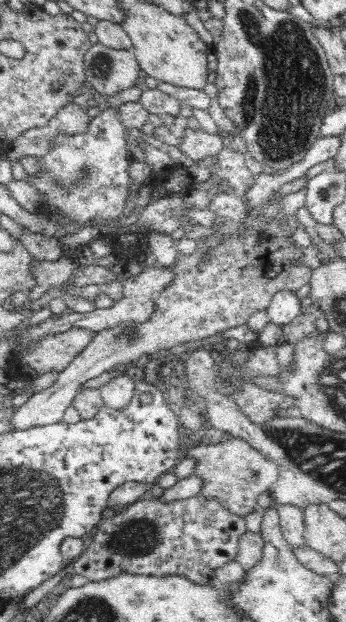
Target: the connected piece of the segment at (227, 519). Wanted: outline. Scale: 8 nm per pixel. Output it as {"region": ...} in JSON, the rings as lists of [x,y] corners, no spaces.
{"region":[[[145,496],[125,505],[114,517],[100,521],[94,532],[86,539],[85,553],[69,562],[68,569],[73,575],[82,575],[89,581],[104,581],[130,573],[154,577],[179,575],[196,585],[208,585],[217,567],[237,559],[238,538],[245,532],[246,527],[242,518],[232,515],[213,499],[195,496],[172,503],[162,503],[158,499]]]}

